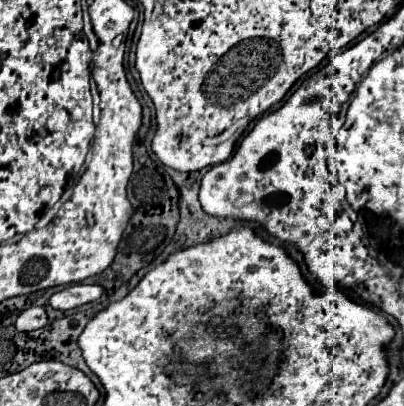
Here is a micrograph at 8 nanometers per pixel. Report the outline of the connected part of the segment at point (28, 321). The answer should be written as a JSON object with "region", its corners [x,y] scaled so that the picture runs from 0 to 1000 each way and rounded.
{"region":[[[69,759],[45,778],[40,808],[45,808],[45,818],[79,818],[79,813],[109,808],[114,793],[119,793],[119,778],[104,759]]]}

